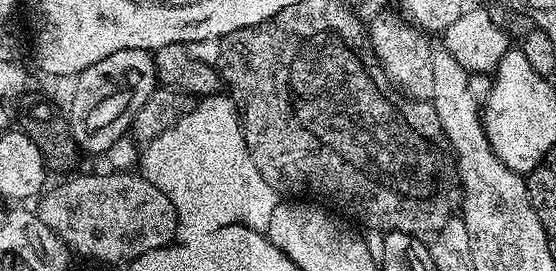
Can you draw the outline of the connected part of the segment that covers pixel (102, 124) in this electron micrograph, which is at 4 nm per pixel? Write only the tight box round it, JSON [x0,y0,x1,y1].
[70,48,158,152]

